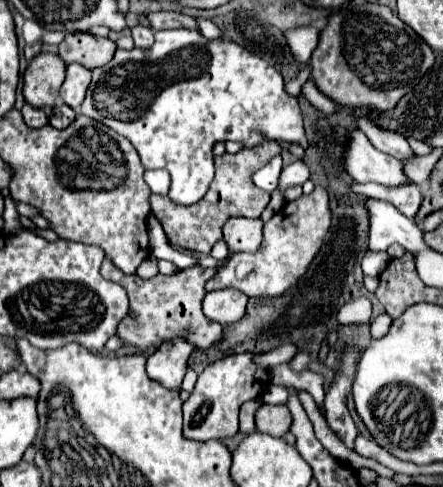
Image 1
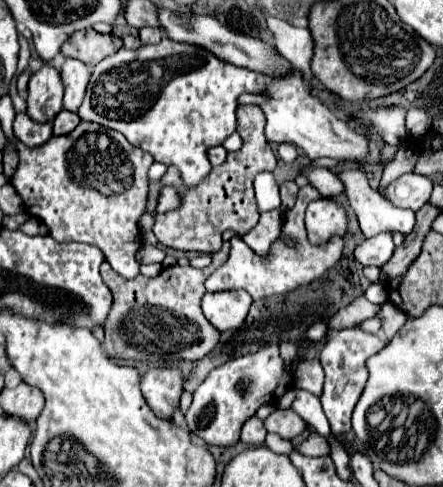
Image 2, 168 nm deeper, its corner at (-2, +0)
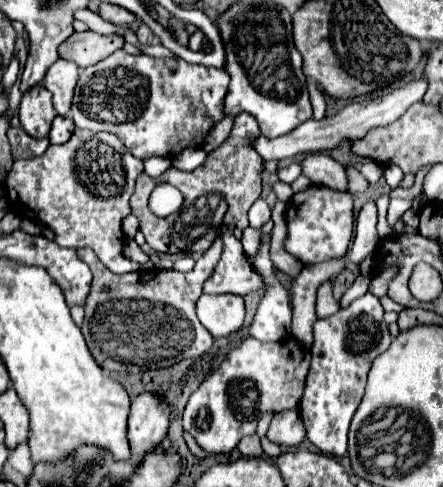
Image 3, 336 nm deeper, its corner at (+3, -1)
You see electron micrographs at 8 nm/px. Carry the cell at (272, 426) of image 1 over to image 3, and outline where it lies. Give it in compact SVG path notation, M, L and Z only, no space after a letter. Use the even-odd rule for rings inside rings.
M284 410L274 414L266 438L280 446L298 446L306 436L304 424L296 410Z

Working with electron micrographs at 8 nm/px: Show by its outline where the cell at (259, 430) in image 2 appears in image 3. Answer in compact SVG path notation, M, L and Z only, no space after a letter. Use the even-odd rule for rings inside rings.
M254 434L254 436L246 436L240 440L238 444L238 450L244 458L258 458L262 456L262 446L260 446L260 438Z

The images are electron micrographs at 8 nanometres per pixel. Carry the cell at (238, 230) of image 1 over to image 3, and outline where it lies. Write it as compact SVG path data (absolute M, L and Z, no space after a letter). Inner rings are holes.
M216 238L210 250L198 258L190 272L146 270L130 274L114 274L90 252L78 248L78 258L92 270L92 288L84 304L84 322L80 326L88 350L104 372L148 372L168 368L186 358L202 356L210 350L214 338L196 318L196 302L202 294L206 278L222 254L222 240Z

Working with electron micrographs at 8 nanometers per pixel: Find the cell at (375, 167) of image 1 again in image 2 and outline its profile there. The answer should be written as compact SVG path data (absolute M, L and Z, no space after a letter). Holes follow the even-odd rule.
M295 71L287 79L273 79L265 95L269 95L269 101L261 105L261 109L267 117L265 135L269 143L293 143L295 147L301 147L309 155L309 159L329 157L343 165L361 163L369 157L367 137L359 135L347 121L339 119L329 105L311 97L307 91L307 83L303 81L299 71Z

